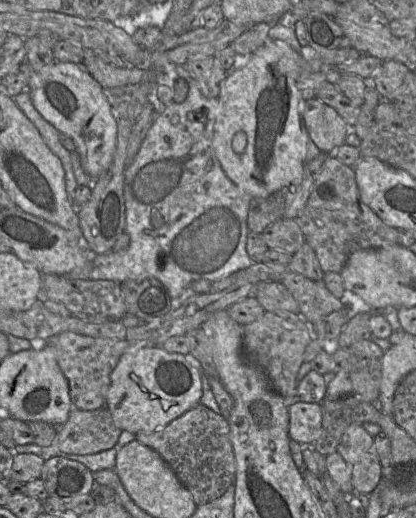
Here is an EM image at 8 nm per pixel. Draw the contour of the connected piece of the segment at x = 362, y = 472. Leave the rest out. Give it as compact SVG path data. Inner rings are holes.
M352 424L344 431L337 452L350 469L355 493L370 494L382 477L382 466L373 437L362 425Z

